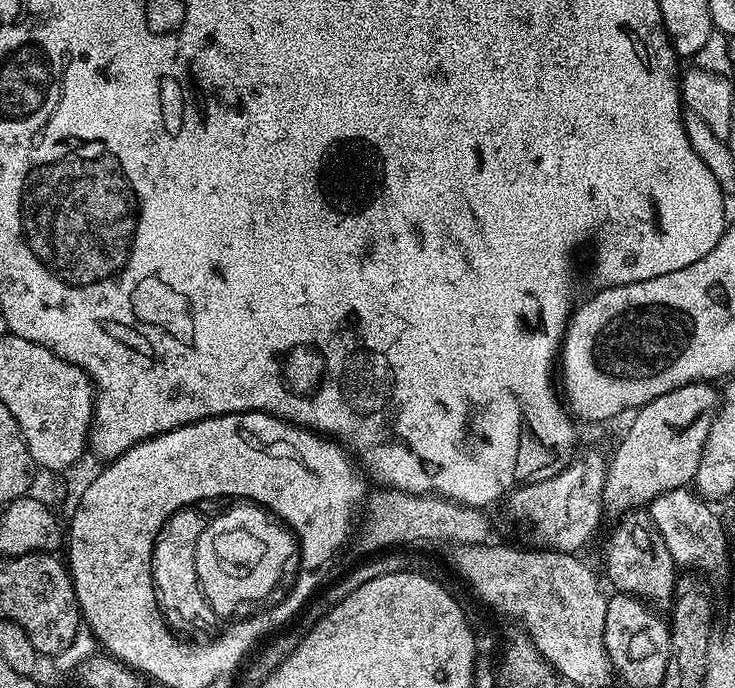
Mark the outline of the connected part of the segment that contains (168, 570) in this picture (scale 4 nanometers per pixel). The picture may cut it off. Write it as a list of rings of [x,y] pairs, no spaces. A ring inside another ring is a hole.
[[[191,507],[170,514],[170,518],[158,534],[155,550],[152,552],[153,595],[162,602],[168,616],[176,624],[184,624],[188,620],[194,620],[196,614],[204,614],[204,604],[202,604],[202,598],[198,594],[194,580],[197,577],[195,550],[199,536],[205,528],[206,520],[196,511],[195,507]]]

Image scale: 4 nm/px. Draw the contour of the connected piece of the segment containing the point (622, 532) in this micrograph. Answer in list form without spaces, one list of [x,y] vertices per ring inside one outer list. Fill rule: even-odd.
[[[633,510],[623,513],[608,536],[608,549],[604,552],[604,562],[608,566],[608,580],[617,593],[637,596],[639,600],[653,606],[671,605],[676,594],[678,566],[670,558],[666,538],[652,521],[647,510]]]

